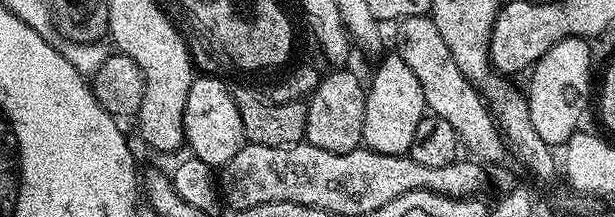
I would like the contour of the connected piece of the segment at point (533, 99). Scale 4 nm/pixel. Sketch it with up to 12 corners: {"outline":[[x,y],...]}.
{"outline":[[559,41],[530,70],[530,123],[547,145],[581,128],[592,49]]}

